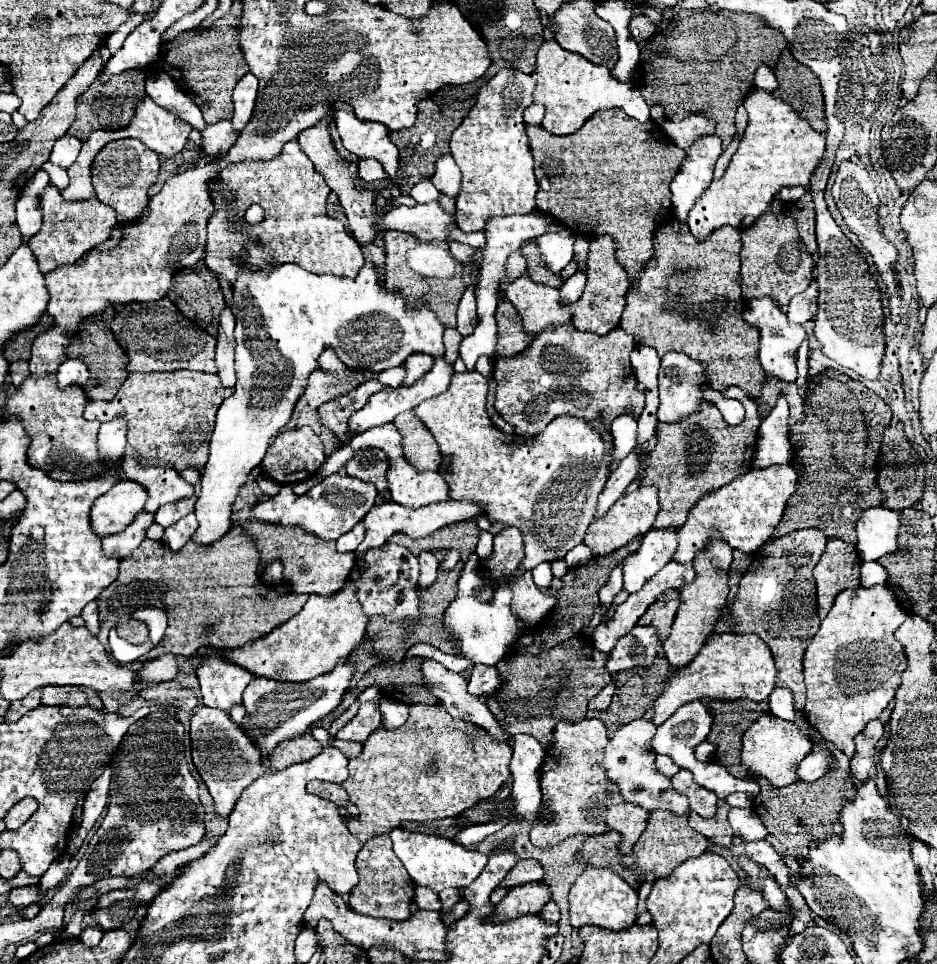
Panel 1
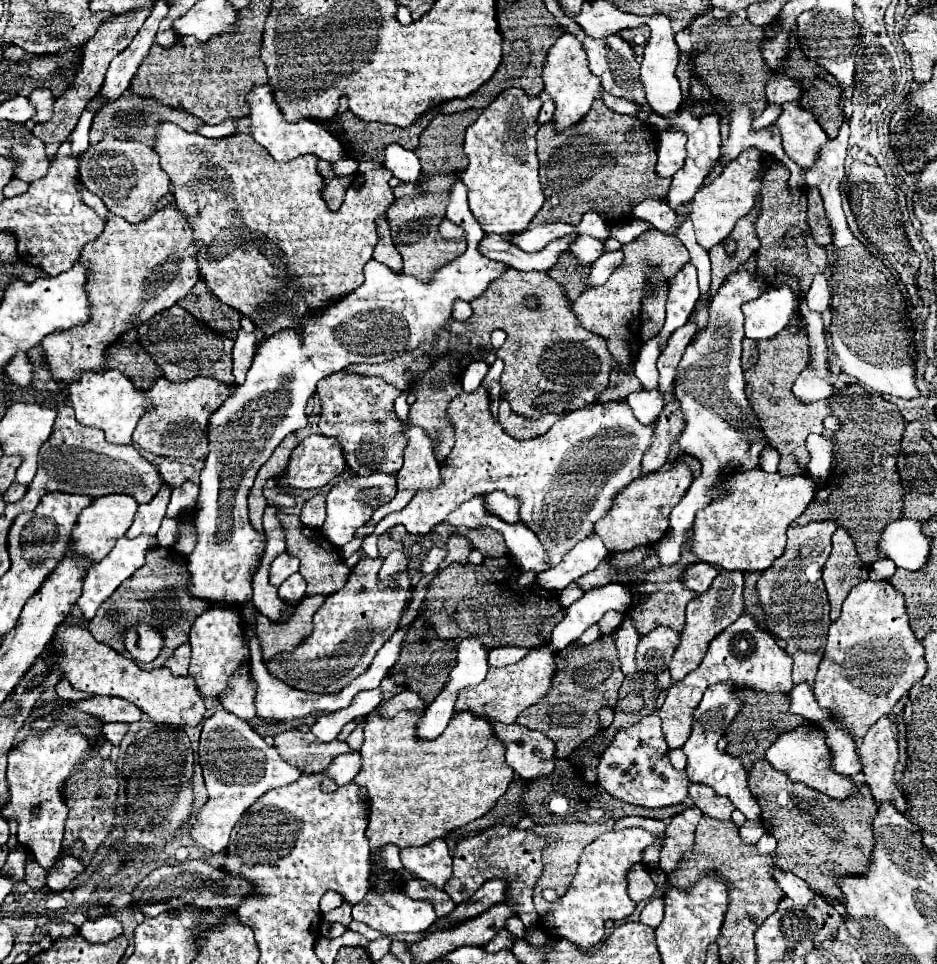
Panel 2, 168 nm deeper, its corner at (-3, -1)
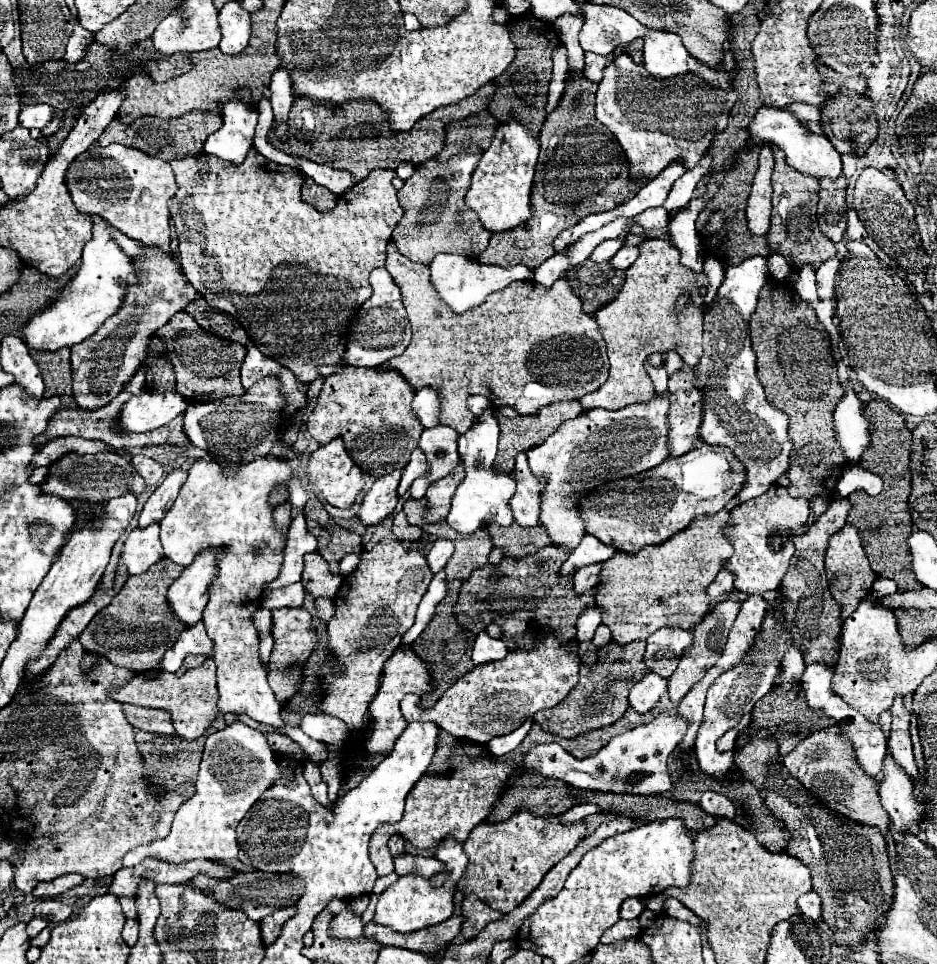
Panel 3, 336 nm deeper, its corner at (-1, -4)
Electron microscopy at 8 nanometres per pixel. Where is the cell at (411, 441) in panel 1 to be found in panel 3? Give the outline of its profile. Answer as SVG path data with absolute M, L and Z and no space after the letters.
M392 240L386 246L384 268L402 292L402 300L408 310L408 320L412 324L412 342L408 344L402 356L388 360L376 370L400 372L414 390L434 388L442 404L438 416L440 424L454 428L459 435L464 434L475 420L474 414L466 406L468 394L482 394L488 400L492 400L496 408L510 406L518 414L536 414L540 408L554 402L580 400L584 394L598 390L606 382L608 356L602 334L594 326L594 318L584 314L580 298L574 294L574 290L564 278L556 280L550 288L532 280L520 280L506 286L504 290L490 294L486 302L478 308L472 308L464 314L454 314L434 292L430 284L428 266L410 262L396 250Z

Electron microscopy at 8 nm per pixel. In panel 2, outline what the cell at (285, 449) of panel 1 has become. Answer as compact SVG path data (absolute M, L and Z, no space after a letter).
M308 435L290 455L284 481L294 489L320 489L342 475L346 459L336 437Z

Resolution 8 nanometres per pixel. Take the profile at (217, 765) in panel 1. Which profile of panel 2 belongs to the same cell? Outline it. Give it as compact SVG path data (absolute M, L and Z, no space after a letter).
M218 711L204 721L200 737L200 765L204 771L204 783L208 789L208 801L196 813L194 823L190 825L188 835L194 839L194 845L216 855L228 847L230 831L242 817L242 813L270 789L288 785L296 781L302 771L288 765L276 751L274 745L268 745L244 719L228 711Z

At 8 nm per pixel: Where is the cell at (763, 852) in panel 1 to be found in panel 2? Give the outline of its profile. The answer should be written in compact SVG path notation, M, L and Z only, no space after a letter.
M776 869L776 881L780 883L780 887L784 889L786 897L794 903L794 907L806 907L814 893L812 889L806 885L806 881L802 881L800 877L796 877L794 873L788 873L788 871L782 871L782 869Z

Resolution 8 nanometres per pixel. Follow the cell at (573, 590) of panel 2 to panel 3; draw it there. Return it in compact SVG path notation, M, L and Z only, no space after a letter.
M592 564L592 566L580 568L574 574L574 592L576 594L592 592L592 588L598 584L598 572L600 572L600 564Z

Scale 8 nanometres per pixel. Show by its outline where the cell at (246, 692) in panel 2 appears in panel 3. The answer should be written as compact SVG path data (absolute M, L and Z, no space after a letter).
M256 458L242 466L234 478L224 478L216 462L198 460L192 464L186 484L160 522L160 540L164 554L182 566L188 566L206 548L222 548L216 560L218 576L210 588L210 600L202 616L208 636L216 644L212 660L218 666L218 710L222 714L246 714L252 720L276 726L296 740L312 762L322 762L326 758L322 742L312 740L300 728L286 728L282 724L280 704L266 682L266 668L258 658L258 632L252 626L252 614L260 606L262 588L278 576L286 544L286 534L274 528L274 508L268 504L268 494L276 484L288 484L290 476L292 468L278 458Z

